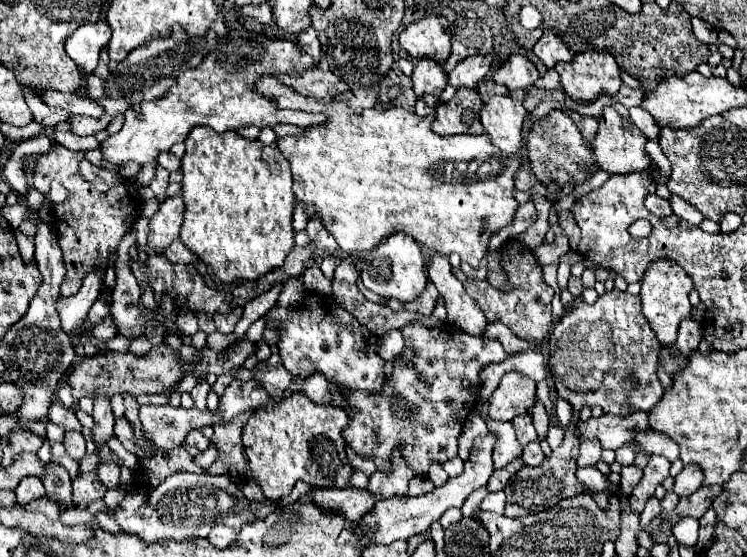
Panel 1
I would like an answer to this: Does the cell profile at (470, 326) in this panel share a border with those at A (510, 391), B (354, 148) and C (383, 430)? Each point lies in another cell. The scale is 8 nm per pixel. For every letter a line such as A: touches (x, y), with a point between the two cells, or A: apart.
A: apart
B: touches (440, 254)
C: touches (464, 330)

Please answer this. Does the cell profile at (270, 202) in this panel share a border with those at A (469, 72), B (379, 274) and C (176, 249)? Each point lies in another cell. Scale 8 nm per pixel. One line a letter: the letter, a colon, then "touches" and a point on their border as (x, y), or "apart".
A: apart
B: apart
C: touches (188, 248)

